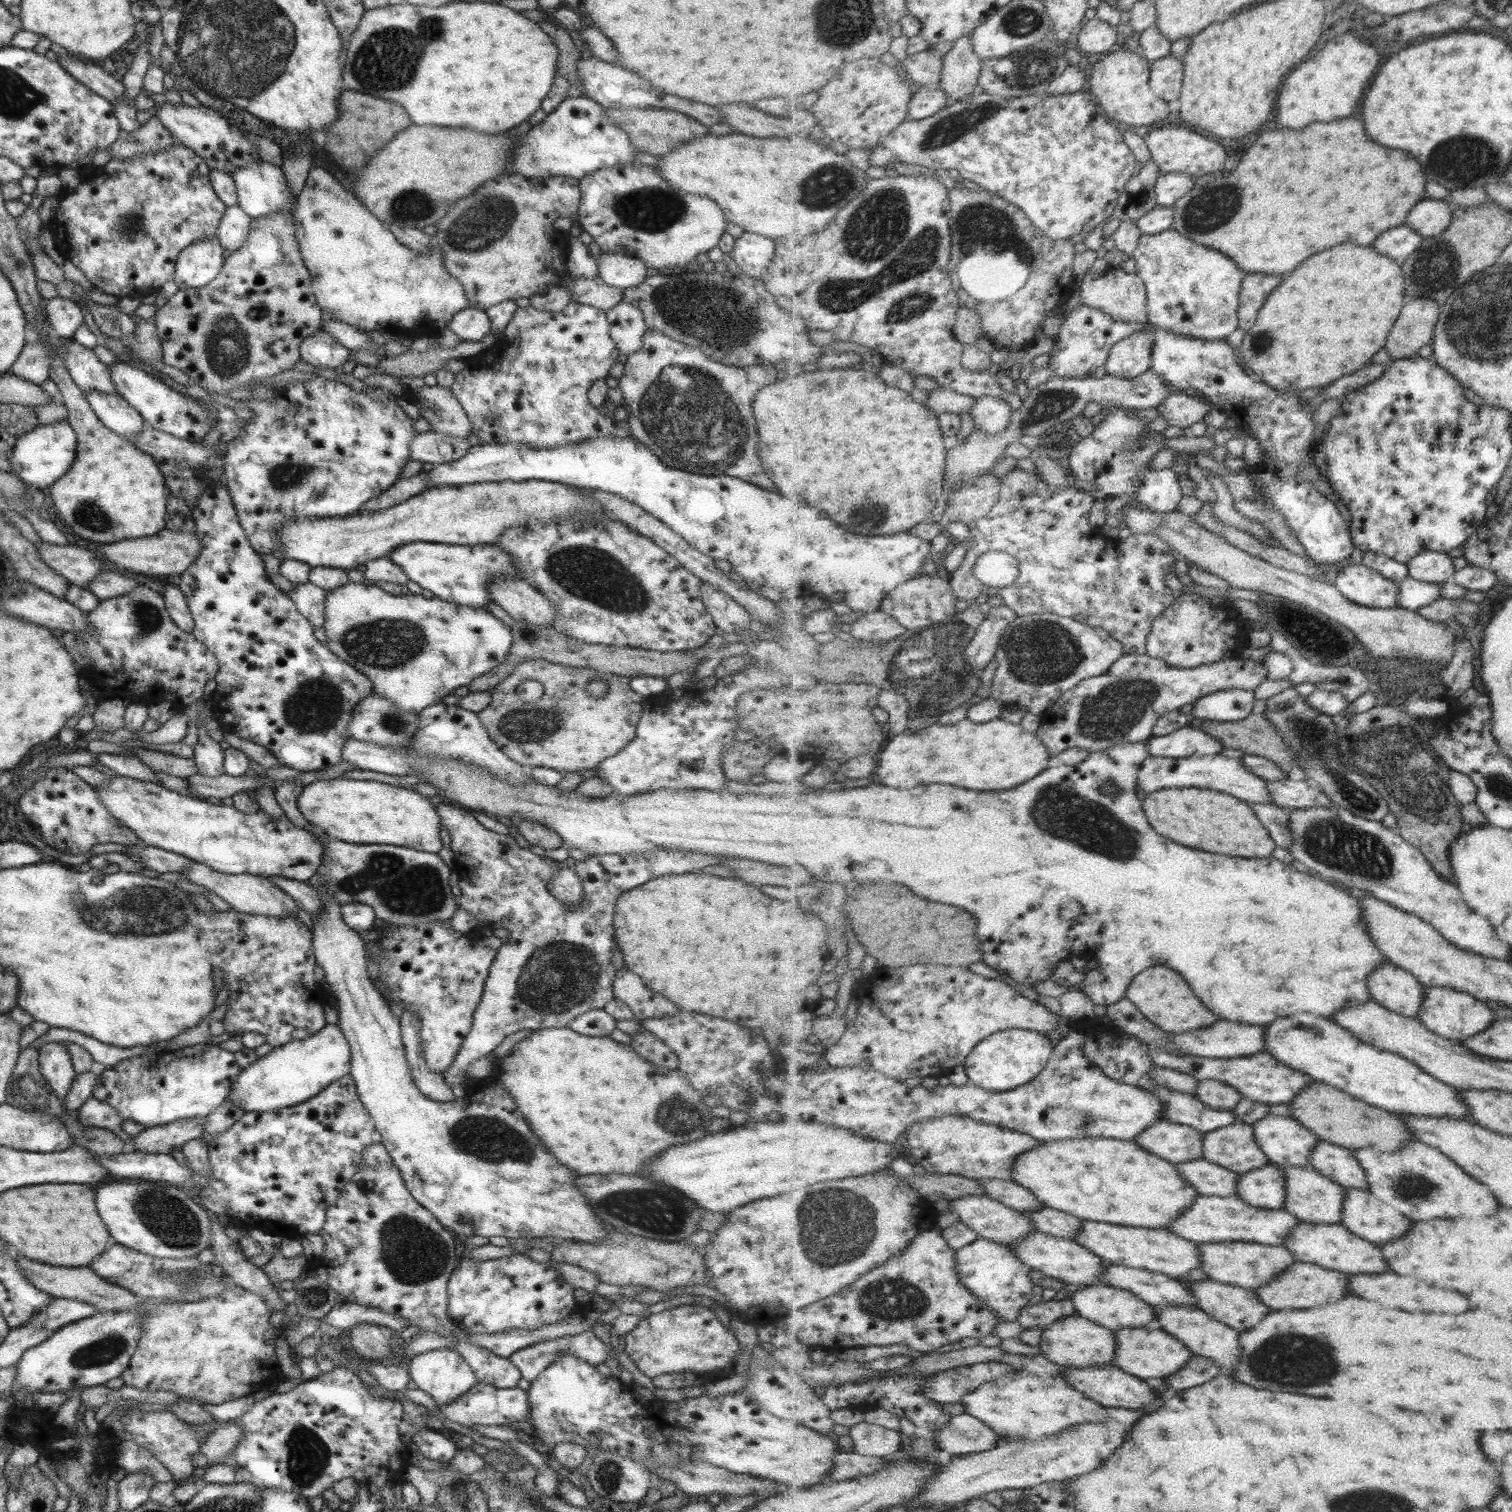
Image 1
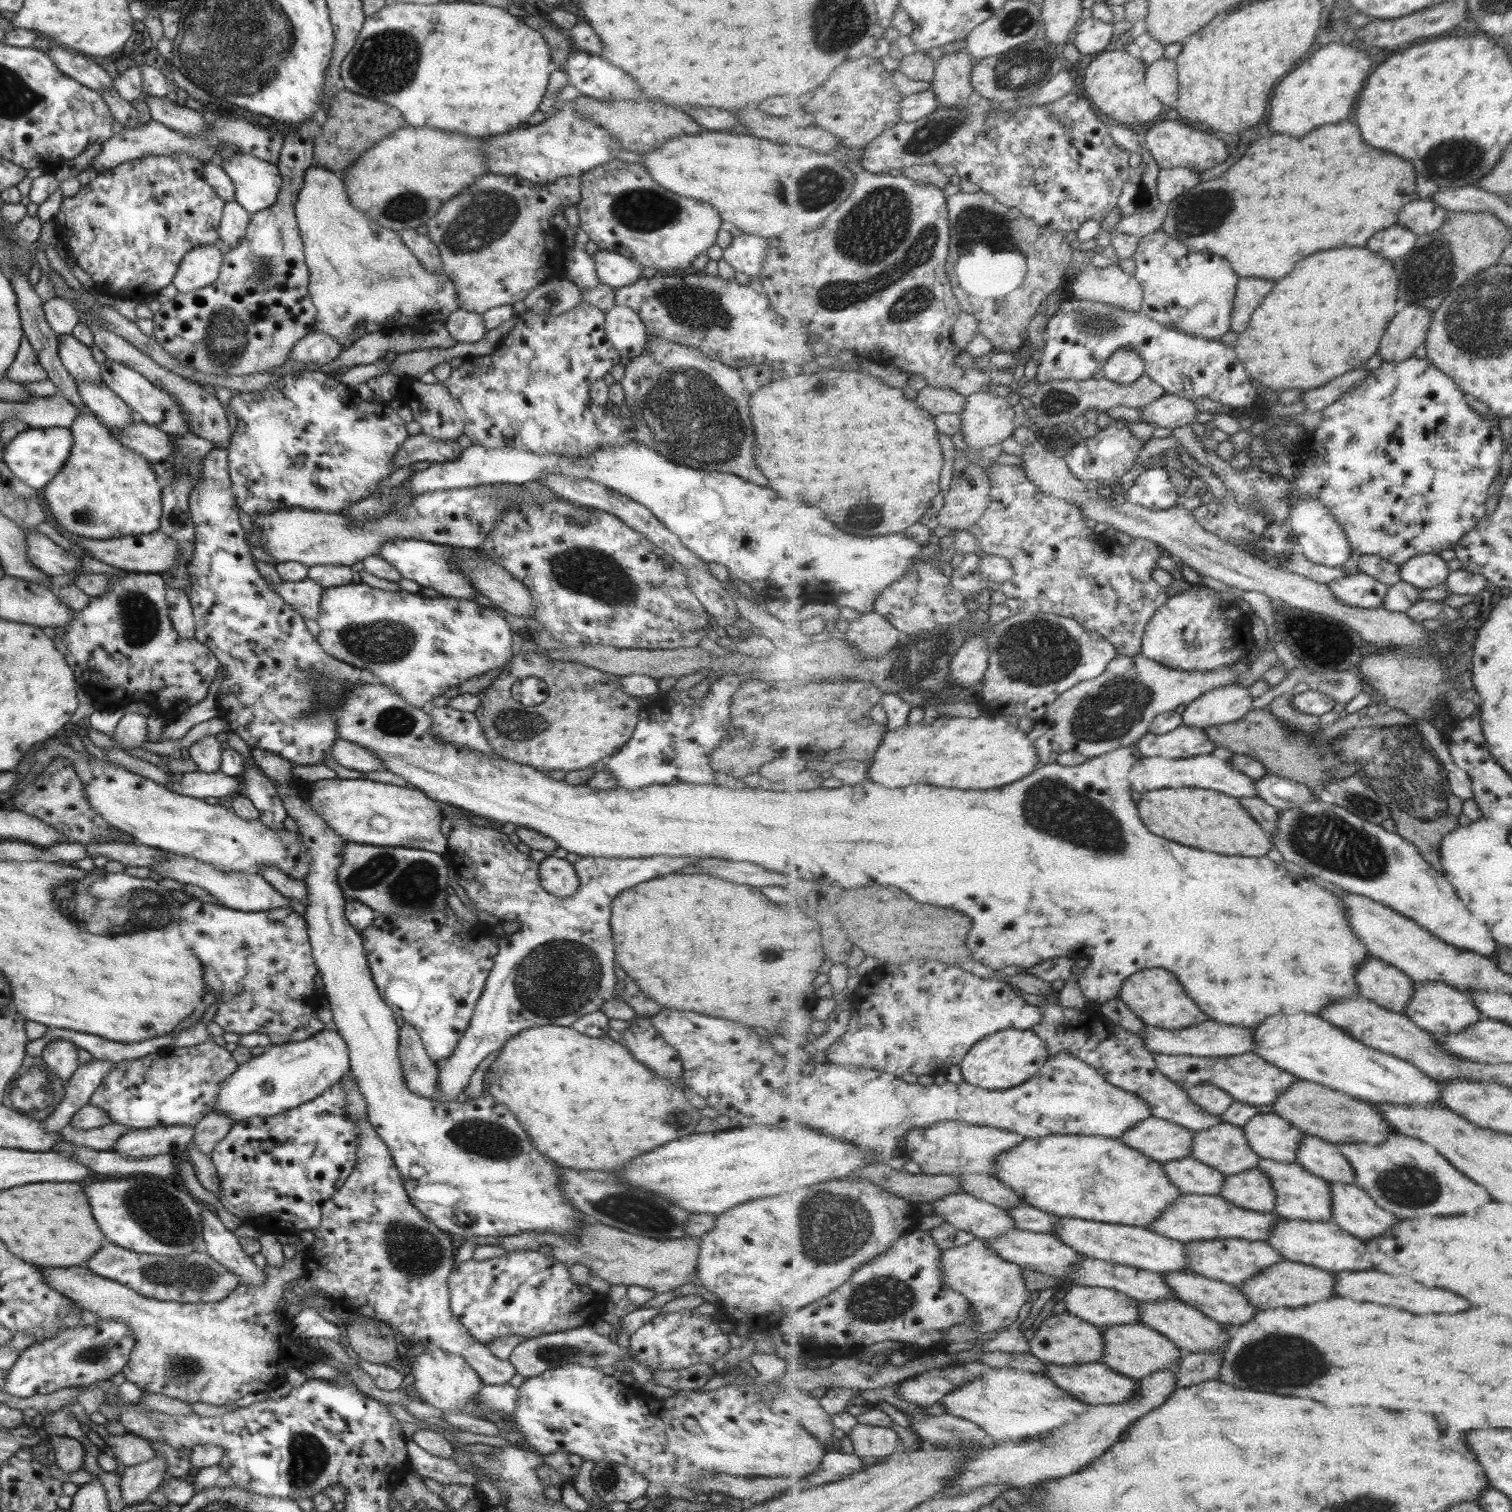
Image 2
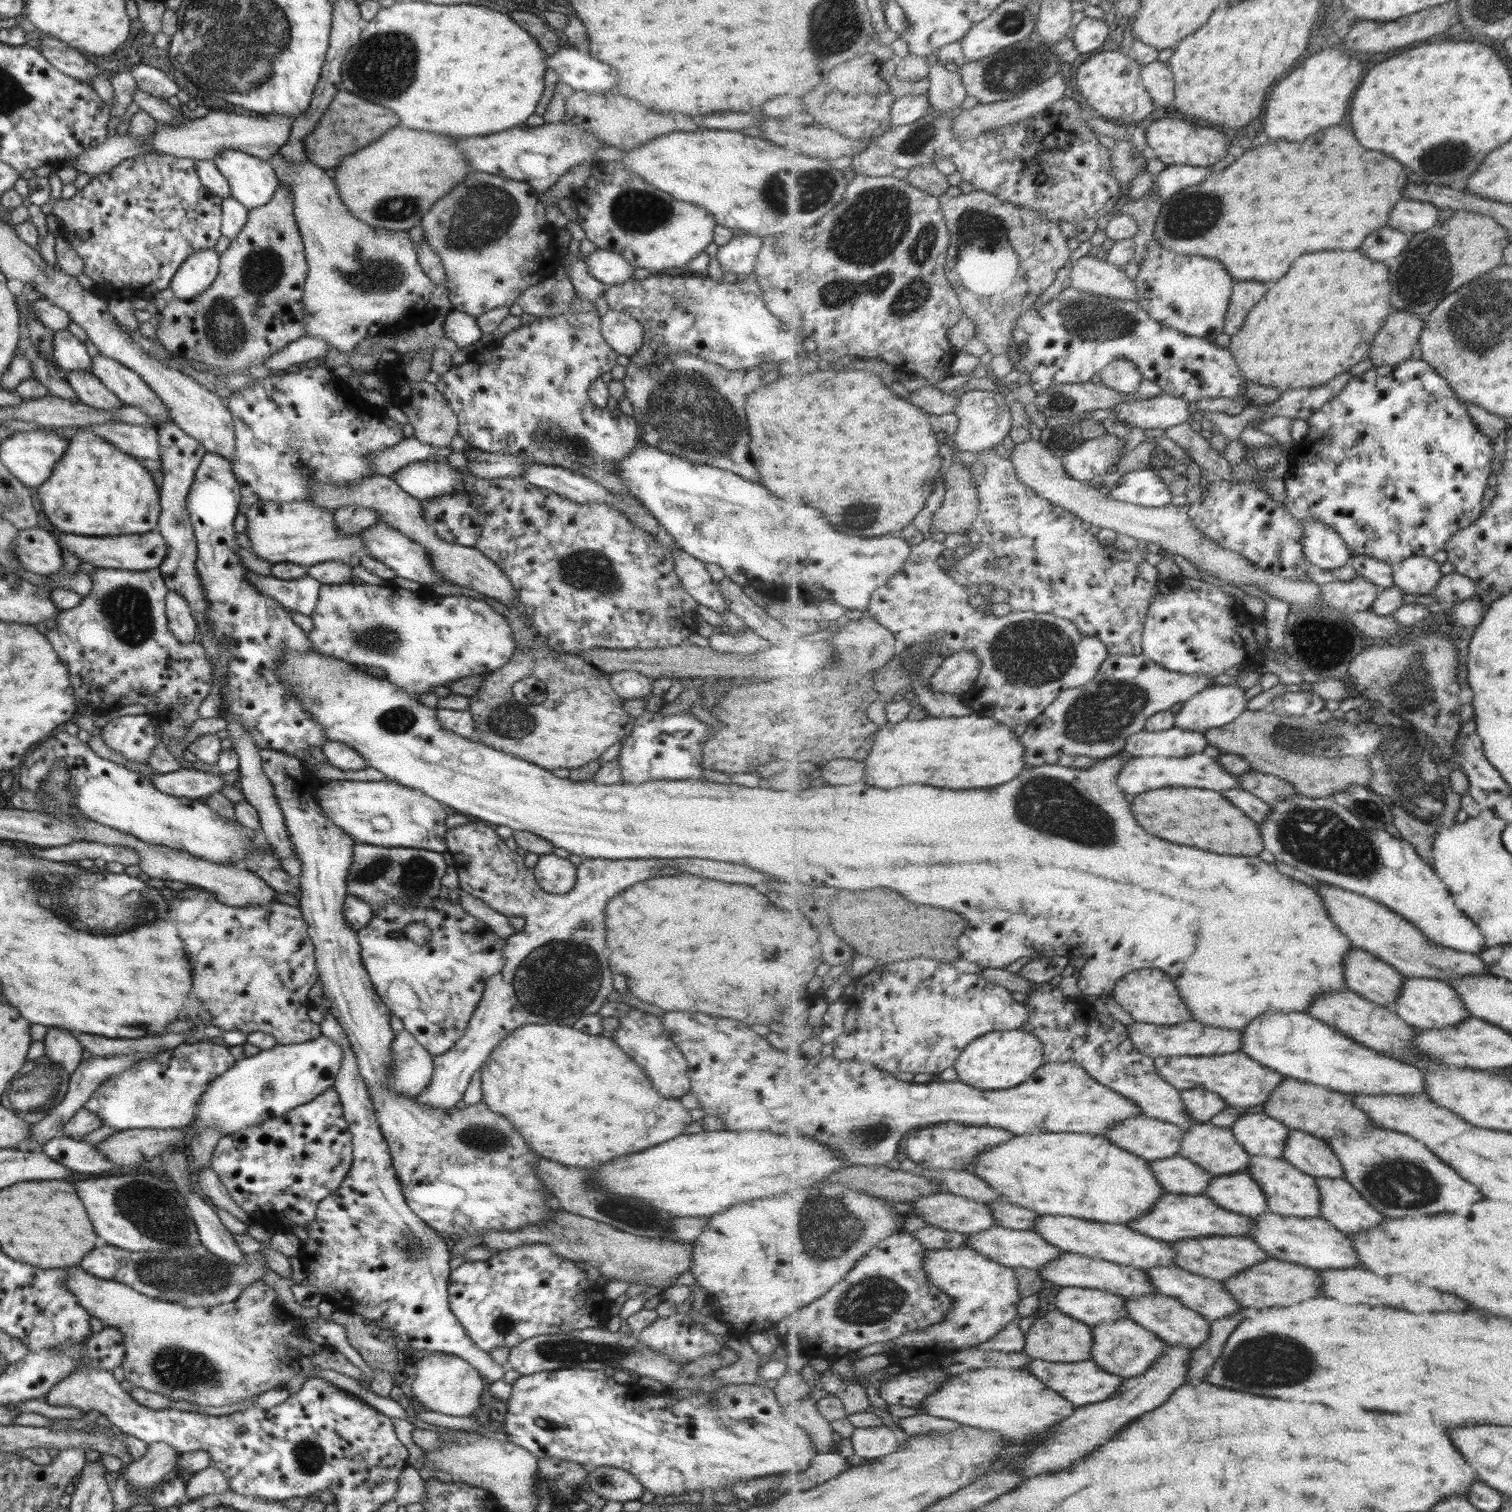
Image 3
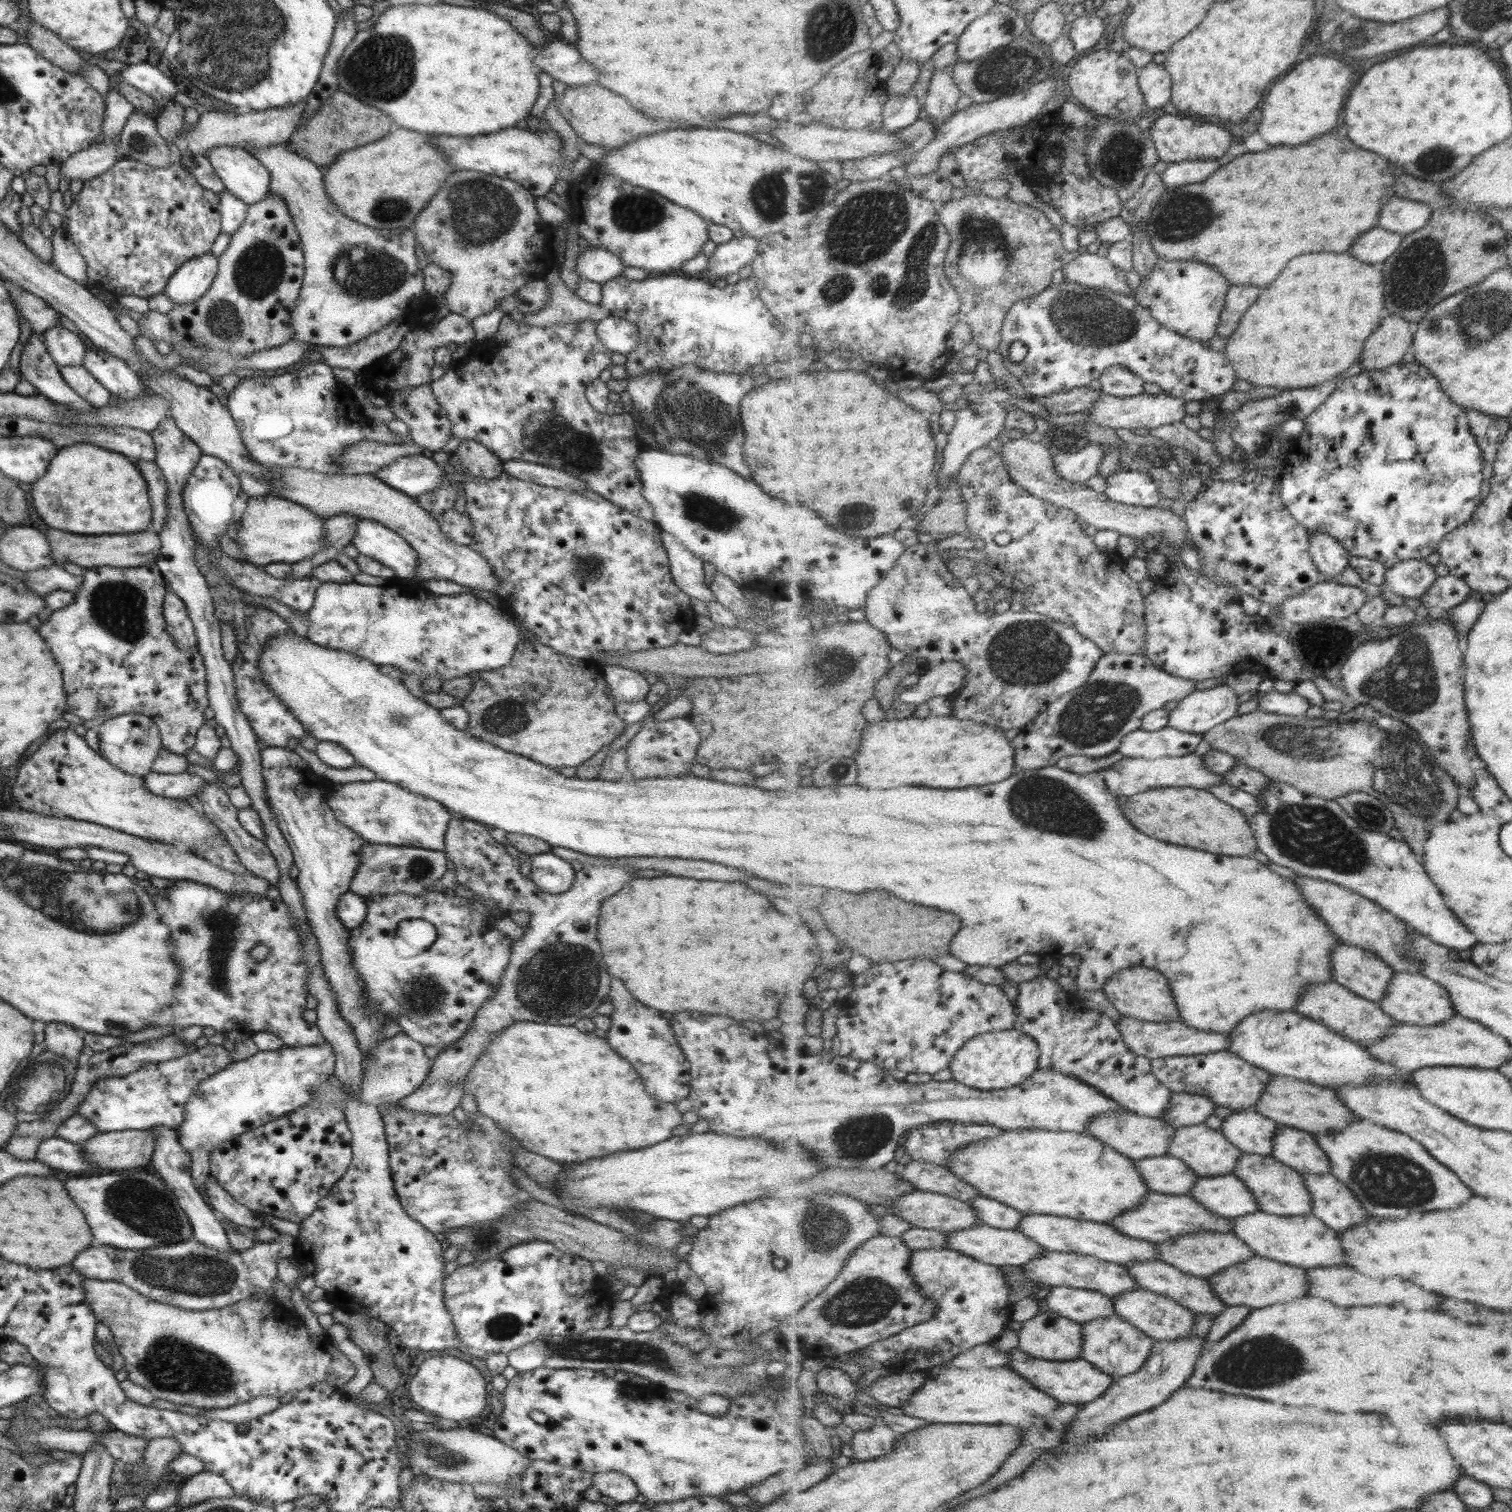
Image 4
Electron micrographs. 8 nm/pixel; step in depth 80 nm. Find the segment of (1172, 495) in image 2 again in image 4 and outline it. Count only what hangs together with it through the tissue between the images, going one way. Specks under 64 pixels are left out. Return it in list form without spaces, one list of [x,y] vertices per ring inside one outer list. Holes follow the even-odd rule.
[[[1118,470],[1106,479],[1107,496],[1115,502],[1157,507],[1163,501],[1160,486],[1144,472]]]

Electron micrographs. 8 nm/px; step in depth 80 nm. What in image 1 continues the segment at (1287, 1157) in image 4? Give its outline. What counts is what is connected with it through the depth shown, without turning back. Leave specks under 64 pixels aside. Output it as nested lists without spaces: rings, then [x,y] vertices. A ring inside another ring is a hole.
[[[1326,1141],[1319,1142],[1311,1154],[1310,1164],[1321,1175],[1341,1184],[1345,1188],[1370,1190],[1371,1183],[1367,1171],[1361,1161],[1355,1157],[1355,1152],[1346,1147]]]

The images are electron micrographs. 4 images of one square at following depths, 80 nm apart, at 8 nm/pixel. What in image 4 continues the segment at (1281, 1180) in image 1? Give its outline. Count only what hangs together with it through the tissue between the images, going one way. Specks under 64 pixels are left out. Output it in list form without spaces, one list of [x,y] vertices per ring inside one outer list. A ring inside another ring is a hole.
[[[1233,1174],[1217,1177],[1201,1177],[1195,1190],[1189,1193],[1214,1214],[1225,1218],[1236,1218],[1246,1214],[1258,1213],[1261,1206],[1254,1192],[1243,1179]]]

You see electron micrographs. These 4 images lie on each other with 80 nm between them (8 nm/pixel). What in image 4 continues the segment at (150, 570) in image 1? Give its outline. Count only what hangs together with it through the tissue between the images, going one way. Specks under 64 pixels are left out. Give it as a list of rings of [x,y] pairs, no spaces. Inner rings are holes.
[[[48,527],[42,530],[49,545],[50,557],[56,565],[66,562],[77,564],[81,568],[110,566],[117,568],[133,568],[155,562],[160,553],[160,540],[157,533],[145,530],[127,534],[102,534],[87,536],[66,533]]]

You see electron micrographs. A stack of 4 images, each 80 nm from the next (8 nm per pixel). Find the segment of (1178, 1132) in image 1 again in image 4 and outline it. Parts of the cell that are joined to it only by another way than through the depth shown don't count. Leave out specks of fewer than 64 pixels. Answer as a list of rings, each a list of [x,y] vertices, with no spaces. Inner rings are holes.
[[[1121,1110],[1121,1112],[1115,1112],[1115,1114],[1103,1114],[1103,1118],[1097,1118],[1089,1126],[1087,1133],[1103,1141],[1106,1146],[1122,1152],[1123,1155],[1131,1157],[1133,1160],[1139,1160],[1169,1155],[1178,1130],[1179,1128],[1160,1118],[1137,1115],[1127,1110]]]

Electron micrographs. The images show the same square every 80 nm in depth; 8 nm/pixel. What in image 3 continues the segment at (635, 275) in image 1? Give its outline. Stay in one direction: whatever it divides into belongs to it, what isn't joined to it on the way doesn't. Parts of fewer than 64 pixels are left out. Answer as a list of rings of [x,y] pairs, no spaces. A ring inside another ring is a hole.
[[[595,249],[582,259],[586,271],[604,286],[626,281],[635,269],[622,256],[605,249]]]

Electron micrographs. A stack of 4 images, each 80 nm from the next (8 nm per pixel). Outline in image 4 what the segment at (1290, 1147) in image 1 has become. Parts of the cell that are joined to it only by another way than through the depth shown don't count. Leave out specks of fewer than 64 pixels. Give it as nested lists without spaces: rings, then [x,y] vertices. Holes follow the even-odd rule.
[[[1250,1109],[1227,1116],[1220,1130],[1244,1154],[1273,1156],[1275,1136],[1281,1129],[1275,1120]]]

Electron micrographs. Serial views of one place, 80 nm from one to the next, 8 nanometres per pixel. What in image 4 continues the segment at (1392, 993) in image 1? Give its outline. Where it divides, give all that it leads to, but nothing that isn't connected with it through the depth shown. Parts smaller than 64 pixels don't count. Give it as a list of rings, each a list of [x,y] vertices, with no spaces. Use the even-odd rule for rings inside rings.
[[[1343,942],[1334,948],[1332,966],[1335,981],[1373,1002],[1386,996],[1396,972],[1378,954]]]

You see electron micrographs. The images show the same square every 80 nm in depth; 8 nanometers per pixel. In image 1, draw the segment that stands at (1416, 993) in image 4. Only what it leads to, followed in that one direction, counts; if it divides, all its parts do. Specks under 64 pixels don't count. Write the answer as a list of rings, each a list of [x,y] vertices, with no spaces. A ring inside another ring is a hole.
[[[1442,986],[1426,987],[1426,997],[1420,1008],[1418,1018],[1429,1029],[1445,1038],[1463,1041],[1466,1038],[1482,1033],[1490,1029],[1492,1022],[1499,1018],[1494,1010],[1491,1010],[1486,1001],[1477,998],[1475,995],[1464,993],[1455,989]]]

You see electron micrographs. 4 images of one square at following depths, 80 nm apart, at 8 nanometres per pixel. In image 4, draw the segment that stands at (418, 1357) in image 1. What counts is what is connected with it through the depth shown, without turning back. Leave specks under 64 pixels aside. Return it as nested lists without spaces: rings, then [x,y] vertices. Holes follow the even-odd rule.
[[[450,1355],[433,1356],[426,1358],[409,1378],[408,1399],[421,1411],[429,1412],[433,1416],[443,1418],[446,1423],[453,1425],[467,1424],[477,1420],[485,1408],[485,1380],[481,1372],[457,1357]]]

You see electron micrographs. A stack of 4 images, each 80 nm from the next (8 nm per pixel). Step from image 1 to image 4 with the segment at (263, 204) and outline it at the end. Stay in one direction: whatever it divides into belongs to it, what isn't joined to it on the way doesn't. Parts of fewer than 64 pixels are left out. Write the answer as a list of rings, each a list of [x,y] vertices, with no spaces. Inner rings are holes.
[[[216,146],[207,150],[207,161],[227,192],[246,205],[269,194],[269,174],[241,147]]]

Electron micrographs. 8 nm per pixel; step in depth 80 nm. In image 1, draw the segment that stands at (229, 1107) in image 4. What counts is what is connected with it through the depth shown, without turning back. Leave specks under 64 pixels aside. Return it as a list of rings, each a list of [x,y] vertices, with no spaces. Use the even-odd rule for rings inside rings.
[[[327,1025],[315,1034],[309,1035],[303,1040],[290,1040],[283,1046],[273,1047],[267,1054],[242,1068],[230,1084],[226,1100],[234,1102],[243,1113],[261,1113],[285,1109],[286,1106],[293,1106],[299,1102],[305,1102],[313,1098],[320,1090],[328,1084],[339,1080],[350,1071],[350,1052],[347,1041],[339,1032],[337,1025]]]

